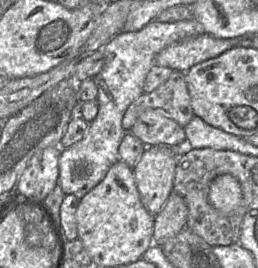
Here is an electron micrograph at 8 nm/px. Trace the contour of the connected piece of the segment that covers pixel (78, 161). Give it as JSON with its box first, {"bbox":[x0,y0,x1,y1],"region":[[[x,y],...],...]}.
{"bbox":[58,19,205,197],"region":[[[194,19],[173,23],[153,20],[145,27],[133,32],[120,32],[102,49],[104,64],[92,79],[98,87],[98,114],[89,123],[85,136],[72,146],[61,149],[59,156],[58,185],[65,195],[84,197],[105,177],[110,167],[119,160],[118,148],[125,135],[123,116],[143,91],[145,78],[155,64],[156,55],[167,46],[181,40],[205,33],[203,26]]]}

